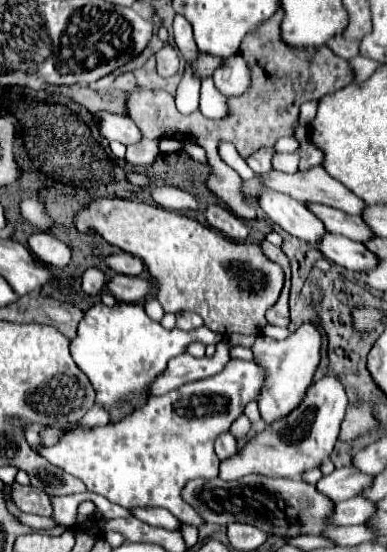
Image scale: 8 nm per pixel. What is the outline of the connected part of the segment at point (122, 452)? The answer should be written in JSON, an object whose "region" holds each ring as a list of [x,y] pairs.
{"region":[[[231,359],[221,373],[187,383],[167,395],[151,397],[141,409],[119,423],[109,423],[101,429],[75,429],[55,447],[41,449],[41,455],[111,503],[125,509],[163,507],[179,521],[199,527],[205,521],[183,501],[181,491],[191,479],[217,477],[219,459],[213,443],[221,433],[229,431],[249,401],[259,399],[265,379],[267,373],[259,363]]]}

